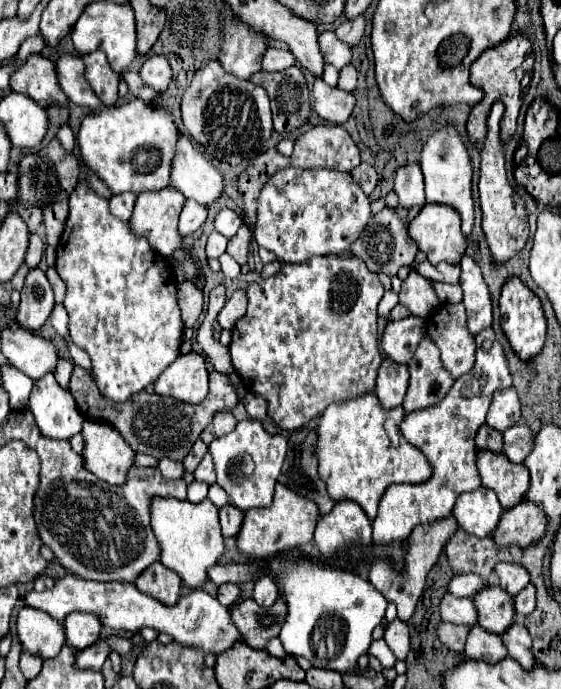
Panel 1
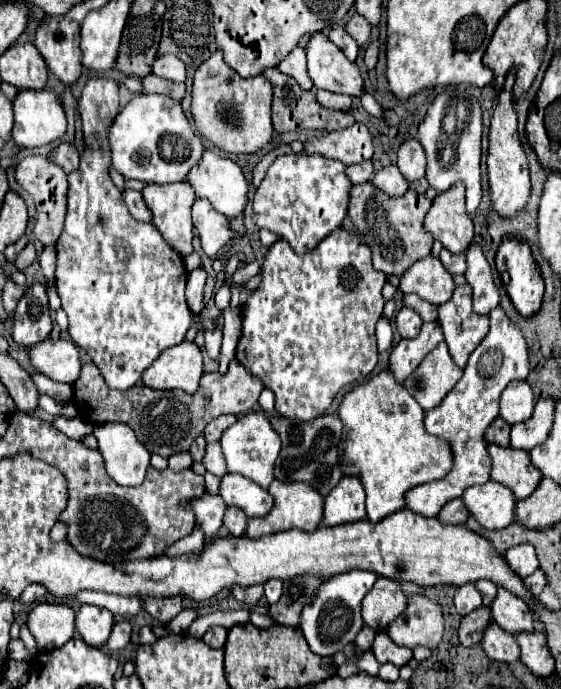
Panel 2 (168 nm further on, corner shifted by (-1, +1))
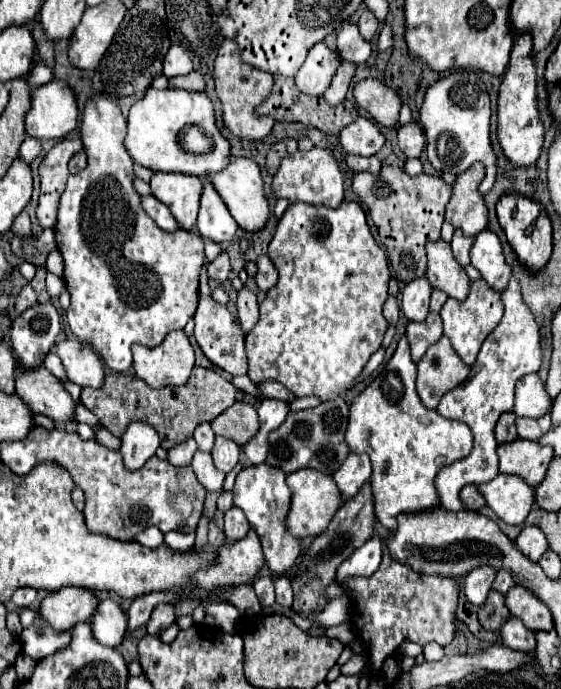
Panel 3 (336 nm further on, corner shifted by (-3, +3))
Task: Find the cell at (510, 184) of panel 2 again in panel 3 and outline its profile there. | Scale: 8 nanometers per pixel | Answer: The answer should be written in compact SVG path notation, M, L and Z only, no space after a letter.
M525 33L515 39L511 49L511 61L503 75L497 101L497 137L503 155L515 167L531 167L539 159L543 145L543 123L537 113L537 93L535 93L535 65L531 57L531 37Z

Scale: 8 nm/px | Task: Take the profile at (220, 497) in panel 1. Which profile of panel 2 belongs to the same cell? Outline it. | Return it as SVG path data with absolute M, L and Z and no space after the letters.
M227 473L221 479L219 495L225 499L227 505L243 509L247 517L267 515L273 507L273 495L267 489L237 473Z

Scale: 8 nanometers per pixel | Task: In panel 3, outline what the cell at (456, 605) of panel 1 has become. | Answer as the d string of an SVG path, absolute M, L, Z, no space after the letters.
M475 567L471 573L465 575L465 579L461 581L461 587L463 587L463 593L467 597L467 601L471 605L483 605L489 589L491 589L491 583L495 579L495 569L493 567Z

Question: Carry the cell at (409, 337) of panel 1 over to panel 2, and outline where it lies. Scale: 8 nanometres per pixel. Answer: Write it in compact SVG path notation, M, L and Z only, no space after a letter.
M401 307L401 311L397 313L397 319L395 319L395 325L397 325L401 337L413 337L419 333L423 321L421 321L419 313L413 311L413 307Z

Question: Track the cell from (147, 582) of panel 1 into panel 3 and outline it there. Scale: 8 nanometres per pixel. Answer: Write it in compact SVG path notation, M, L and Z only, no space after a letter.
M157 605L151 613L151 619L147 623L147 631L151 635L159 635L161 631L165 631L169 625L175 623L175 605Z

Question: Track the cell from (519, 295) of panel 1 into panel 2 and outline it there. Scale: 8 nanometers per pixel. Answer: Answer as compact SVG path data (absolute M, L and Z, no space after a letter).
M505 237L497 247L495 265L515 309L523 317L539 311L543 299L543 277L529 243Z

